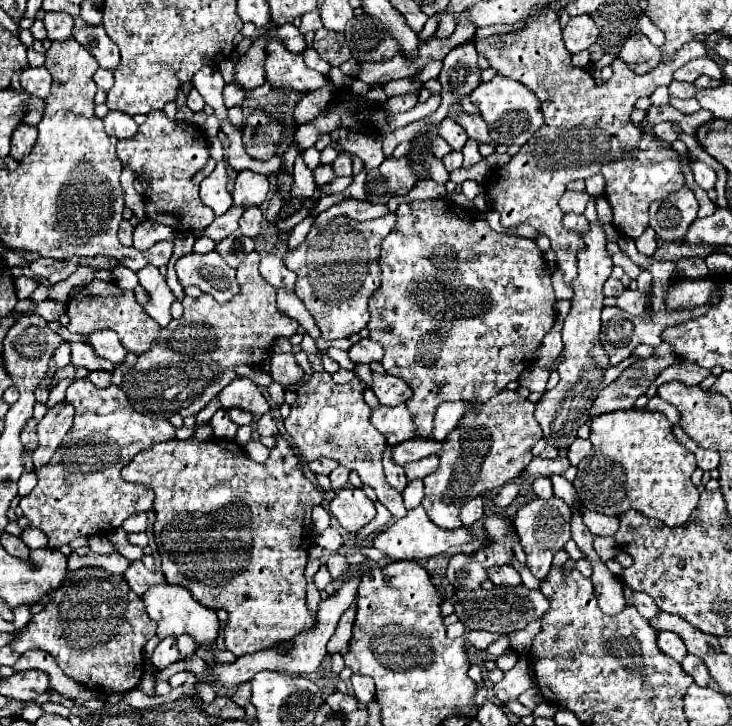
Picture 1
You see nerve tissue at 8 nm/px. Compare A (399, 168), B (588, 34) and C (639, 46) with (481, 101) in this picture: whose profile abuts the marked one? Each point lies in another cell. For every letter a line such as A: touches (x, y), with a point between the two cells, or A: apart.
A: apart
B: apart
C: apart

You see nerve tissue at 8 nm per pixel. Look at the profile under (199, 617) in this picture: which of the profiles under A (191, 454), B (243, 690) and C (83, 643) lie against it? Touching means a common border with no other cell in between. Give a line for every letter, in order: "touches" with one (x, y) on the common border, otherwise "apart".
A: touches (191, 594)
B: apart
C: touches (149, 615)

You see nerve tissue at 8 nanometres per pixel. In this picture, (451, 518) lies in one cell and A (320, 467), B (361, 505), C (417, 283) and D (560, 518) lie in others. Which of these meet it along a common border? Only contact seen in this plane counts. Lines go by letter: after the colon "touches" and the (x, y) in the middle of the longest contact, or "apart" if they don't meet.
A: apart
B: apart
C: touches (491, 398)
D: apart

